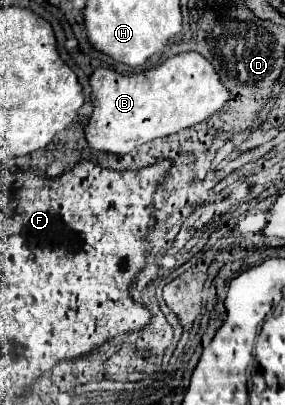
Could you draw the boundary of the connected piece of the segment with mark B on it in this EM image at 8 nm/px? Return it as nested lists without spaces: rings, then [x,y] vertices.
[[[188,51],[170,57],[152,75],[120,75],[114,69],[98,67],[90,77],[94,111],[86,125],[86,139],[92,149],[128,153],[156,137],[166,137],[210,119],[230,99],[218,71],[200,53]]]

